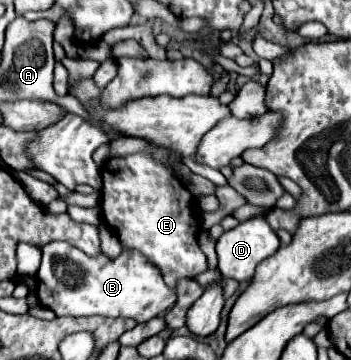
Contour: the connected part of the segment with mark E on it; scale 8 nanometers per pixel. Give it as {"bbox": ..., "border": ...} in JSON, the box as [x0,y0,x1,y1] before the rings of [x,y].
{"bbox":[101,153,207,289],"border":[[[147,153],[113,157],[101,169],[101,211],[109,229],[119,241],[141,251],[151,263],[159,265],[163,279],[175,289],[177,279],[193,279],[207,271],[207,257],[197,245],[199,219],[193,213],[193,195],[175,179],[167,165],[155,163]]]}

